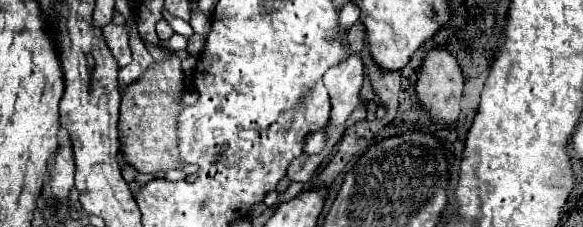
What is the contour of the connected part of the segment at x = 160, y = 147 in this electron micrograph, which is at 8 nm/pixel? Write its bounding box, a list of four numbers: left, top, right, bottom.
[119,57,198,175]

